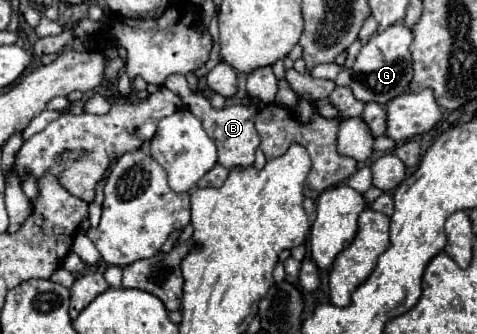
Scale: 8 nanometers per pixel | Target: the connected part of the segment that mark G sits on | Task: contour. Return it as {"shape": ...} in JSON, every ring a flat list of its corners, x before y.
{"shape":[[402,22,392,24,390,28,374,34,370,42,360,50,356,64,352,68,342,68,336,86,350,86,354,96,362,102,378,102,388,104,392,98,404,94,412,80,412,56,410,56,410,42,414,34]]}

